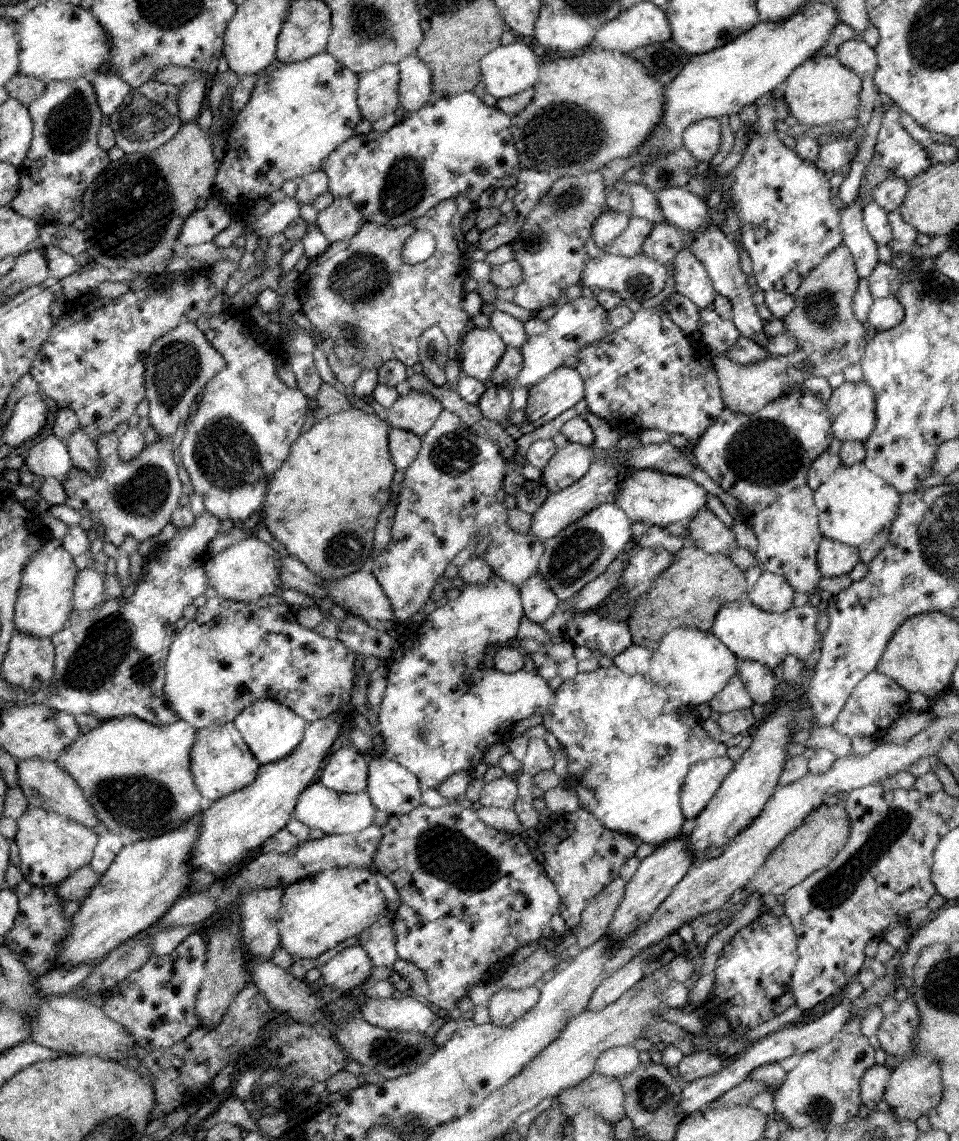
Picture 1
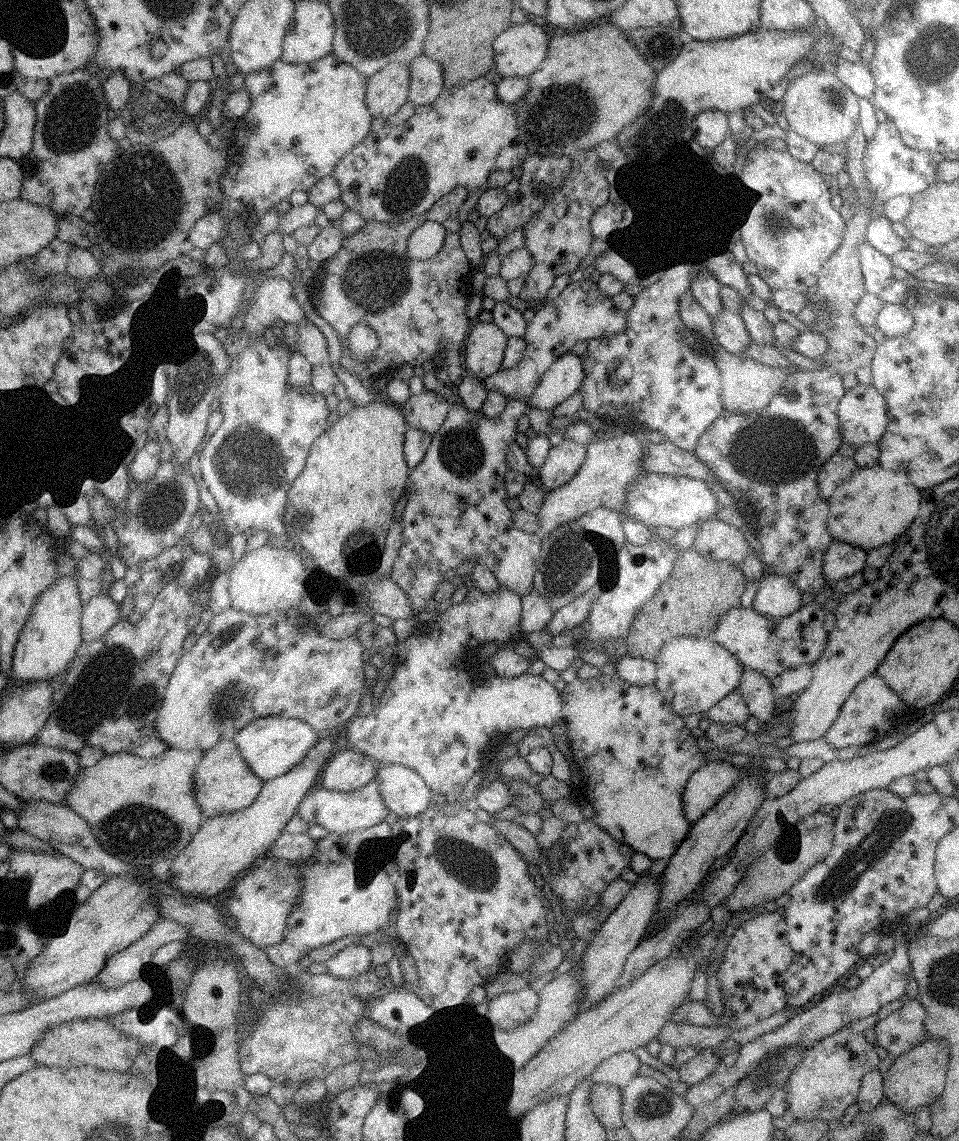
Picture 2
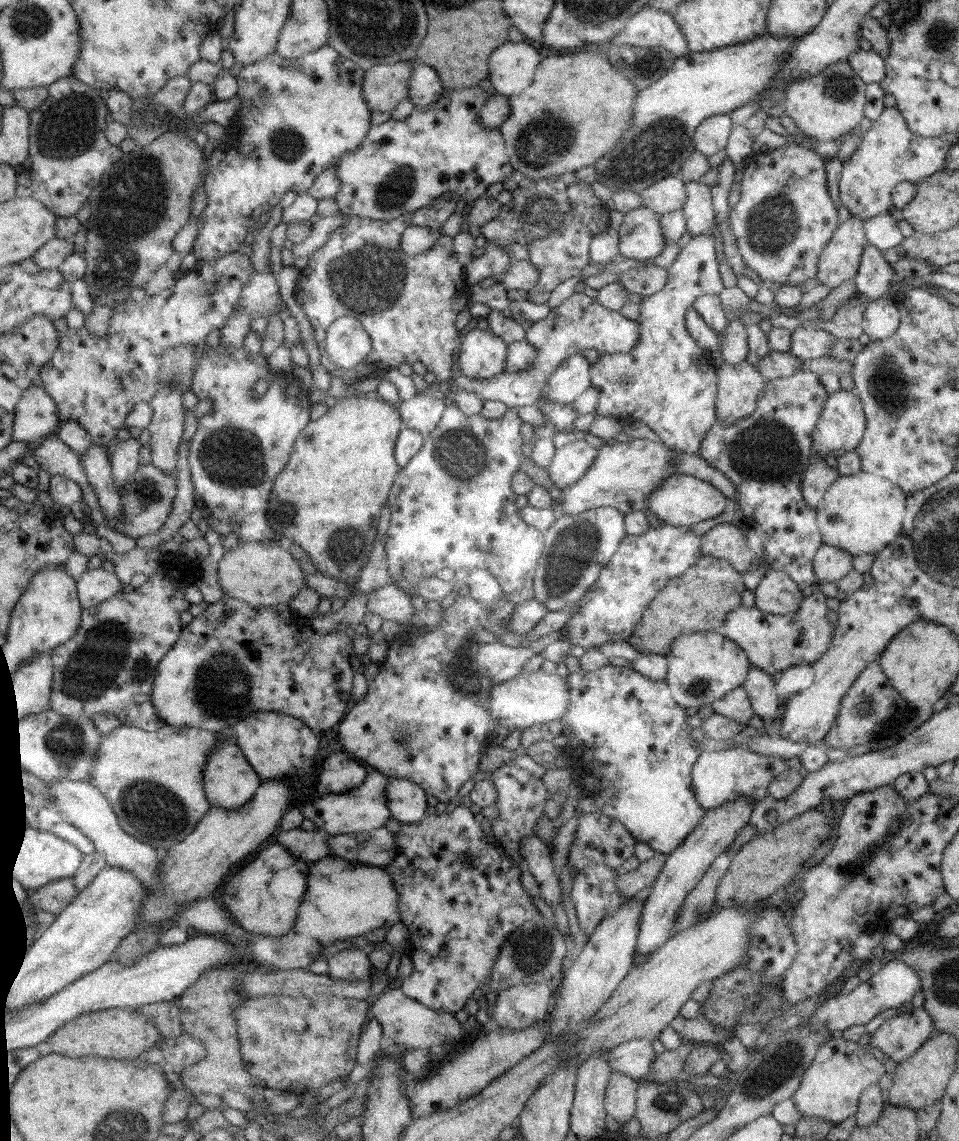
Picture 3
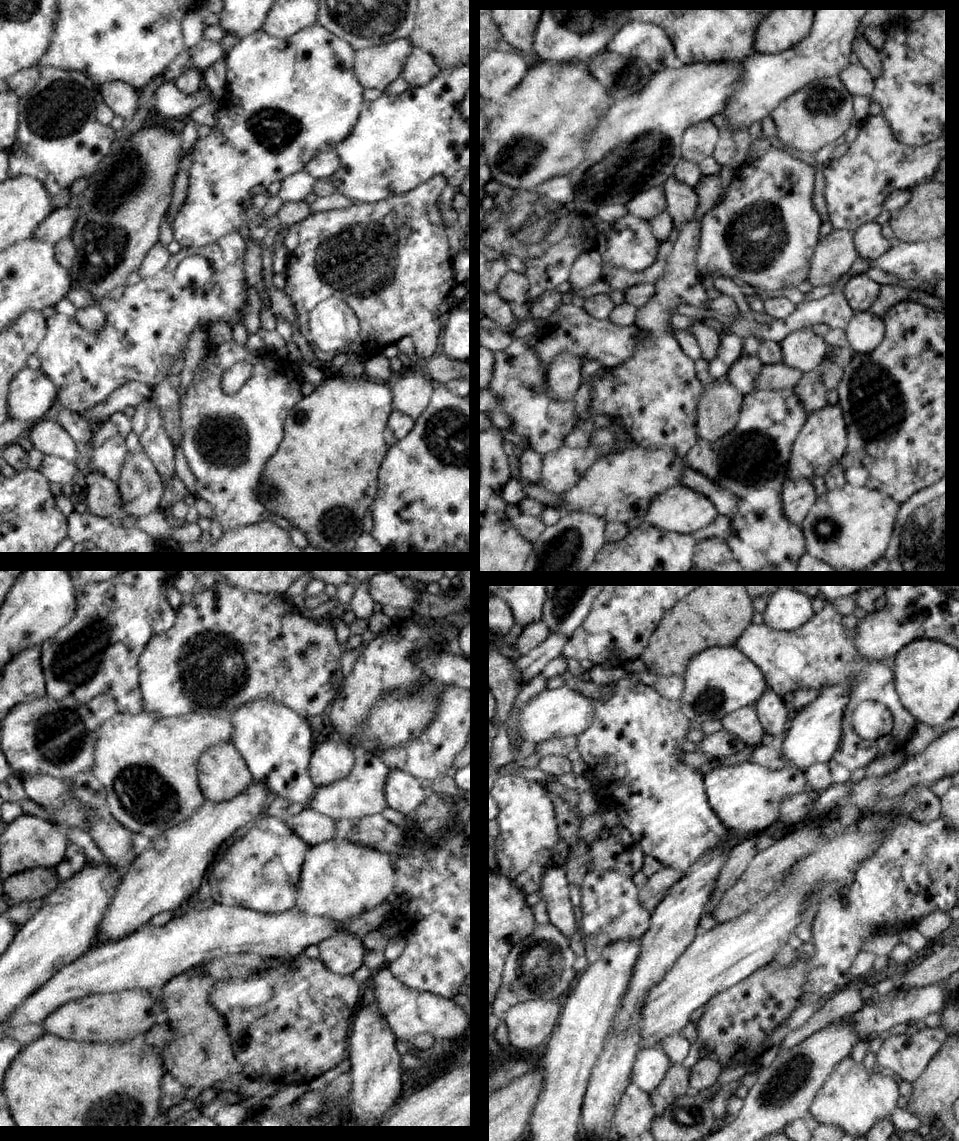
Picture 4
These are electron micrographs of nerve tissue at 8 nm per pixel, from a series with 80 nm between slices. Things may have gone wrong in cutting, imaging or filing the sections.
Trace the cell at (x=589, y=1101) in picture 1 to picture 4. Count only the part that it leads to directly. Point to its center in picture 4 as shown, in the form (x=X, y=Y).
(x=633, y=1112)

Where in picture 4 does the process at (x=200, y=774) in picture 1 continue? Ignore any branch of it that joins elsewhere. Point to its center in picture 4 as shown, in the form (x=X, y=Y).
(x=221, y=772)

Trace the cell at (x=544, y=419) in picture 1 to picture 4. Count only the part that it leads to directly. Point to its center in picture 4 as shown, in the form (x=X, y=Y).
(x=563, y=378)

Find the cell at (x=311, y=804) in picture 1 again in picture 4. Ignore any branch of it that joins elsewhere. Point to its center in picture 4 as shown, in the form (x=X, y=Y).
(x=361, y=794)

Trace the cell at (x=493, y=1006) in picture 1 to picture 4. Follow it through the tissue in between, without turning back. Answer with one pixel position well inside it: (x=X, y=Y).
(x=528, y=1024)

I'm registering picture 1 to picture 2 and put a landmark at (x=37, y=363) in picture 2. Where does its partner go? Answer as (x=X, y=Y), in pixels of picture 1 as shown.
(x=18, y=361)

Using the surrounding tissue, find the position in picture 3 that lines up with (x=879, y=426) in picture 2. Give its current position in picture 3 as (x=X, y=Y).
(x=861, y=429)

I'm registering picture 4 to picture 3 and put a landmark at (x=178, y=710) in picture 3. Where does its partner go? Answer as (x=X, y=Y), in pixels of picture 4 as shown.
(x=168, y=695)

